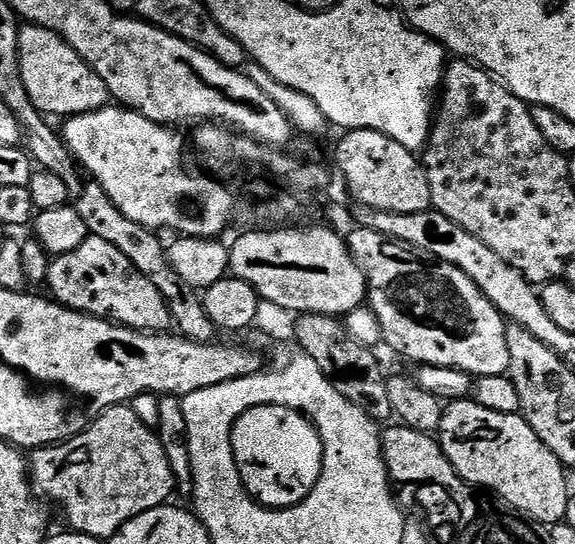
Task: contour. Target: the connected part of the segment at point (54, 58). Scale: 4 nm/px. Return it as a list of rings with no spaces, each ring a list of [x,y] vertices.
[[[28,23],[21,28],[20,66],[22,67],[22,79],[26,83],[26,91],[30,91],[30,99],[34,103],[34,107],[38,107],[40,112],[45,115],[67,119],[77,117],[80,113],[98,111],[109,104],[110,98],[106,83],[102,83],[102,79],[96,77],[95,73],[92,72],[92,68],[68,46],[64,38],[54,31],[42,28],[40,25]]]

